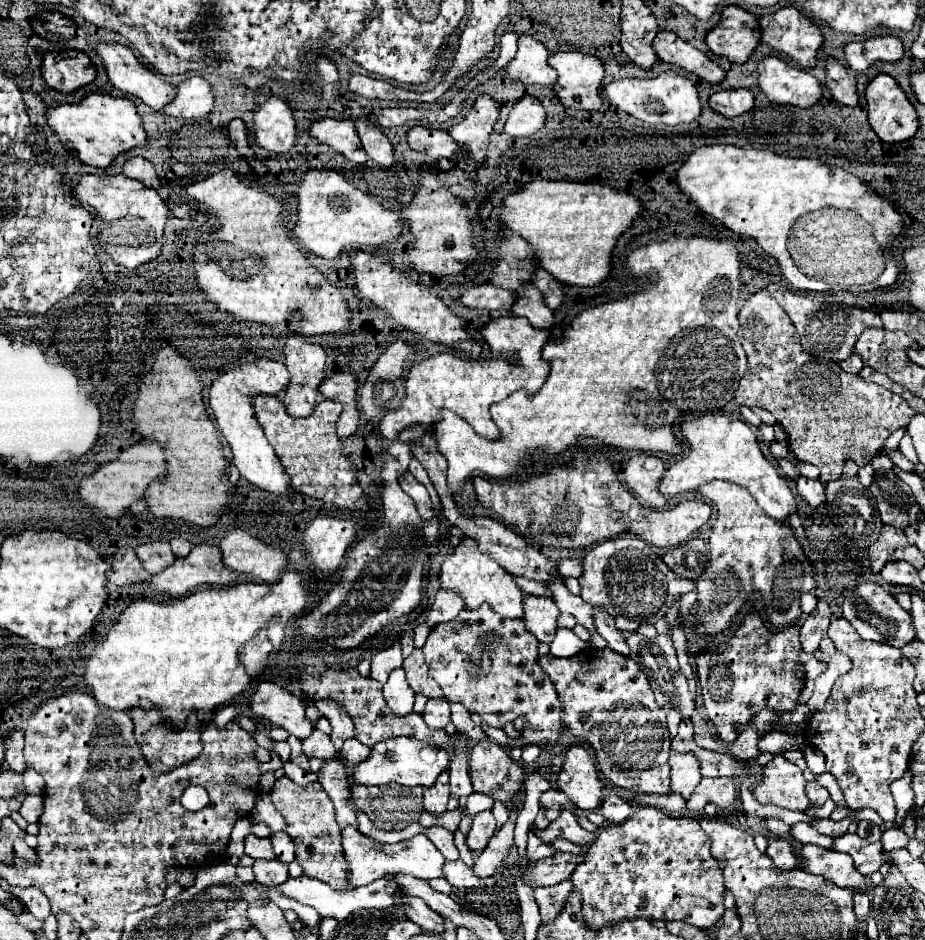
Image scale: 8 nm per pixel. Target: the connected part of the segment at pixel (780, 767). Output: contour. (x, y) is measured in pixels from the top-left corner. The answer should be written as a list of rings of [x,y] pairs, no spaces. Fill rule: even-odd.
[[[776,755],[764,767],[764,779],[754,787],[754,797],[760,803],[772,803],[778,807],[806,811],[810,807],[804,793],[806,779],[794,763],[786,761],[782,755]]]

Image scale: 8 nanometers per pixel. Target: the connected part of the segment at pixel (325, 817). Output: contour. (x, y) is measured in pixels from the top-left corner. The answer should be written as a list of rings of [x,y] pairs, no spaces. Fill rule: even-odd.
[[[282,777],[274,783],[270,799],[278,813],[286,821],[286,833],[296,843],[296,861],[304,869],[306,877],[314,877],[318,881],[326,881],[332,889],[348,889],[350,887],[350,869],[342,851],[342,835],[334,817],[334,805],[326,791],[322,791],[320,783],[308,783],[304,787],[296,785],[288,777]]]

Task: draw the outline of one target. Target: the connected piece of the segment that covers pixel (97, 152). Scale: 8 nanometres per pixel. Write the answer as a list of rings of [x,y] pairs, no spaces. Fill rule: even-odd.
[[[88,93],[78,103],[58,103],[48,107],[46,123],[60,137],[70,155],[96,167],[106,167],[118,153],[146,143],[146,131],[136,113],[136,105],[126,97]]]

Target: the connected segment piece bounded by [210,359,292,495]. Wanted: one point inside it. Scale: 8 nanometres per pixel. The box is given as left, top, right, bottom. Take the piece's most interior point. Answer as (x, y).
(230, 394)

